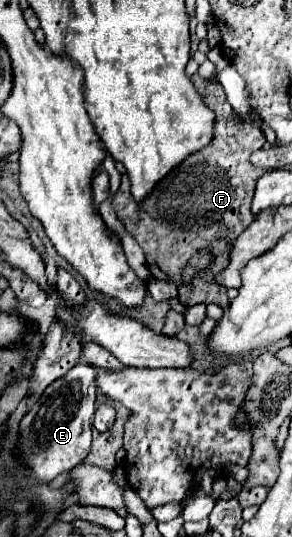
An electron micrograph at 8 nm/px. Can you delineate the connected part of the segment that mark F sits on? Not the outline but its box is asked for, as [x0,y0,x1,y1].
[116,73,266,309]

